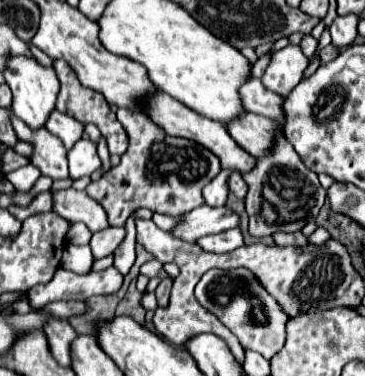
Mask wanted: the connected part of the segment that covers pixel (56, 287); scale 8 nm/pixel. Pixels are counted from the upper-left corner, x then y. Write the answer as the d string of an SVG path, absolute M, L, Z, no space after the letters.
M114 266L88 274L72 274L70 270L58 268L50 282L36 284L28 290L28 300L32 308L40 308L56 300L88 300L94 294L112 294L120 284L122 274Z

